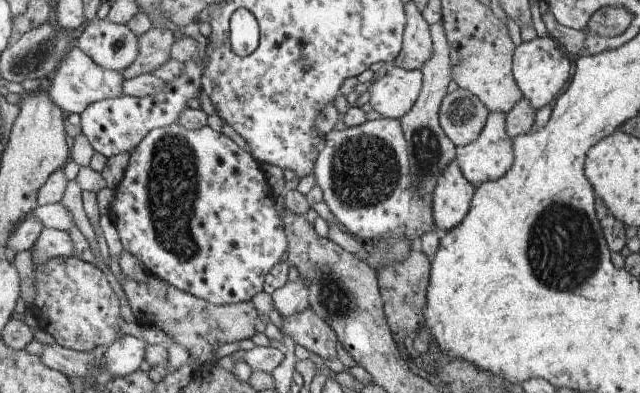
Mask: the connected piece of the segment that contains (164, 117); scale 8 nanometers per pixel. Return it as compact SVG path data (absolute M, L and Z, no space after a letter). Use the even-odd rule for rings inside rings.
M208 42L201 60L196 61L197 56L192 56L184 63L185 68L180 76L175 80L165 82L165 85L153 96L138 98L120 94L113 99L102 99L90 103L84 108L79 114L79 125L81 133L90 143L93 152L99 152L107 158L118 153L131 153L150 131L174 123L178 115L186 108L186 102L190 98L198 98L202 92L201 76L210 49Z

